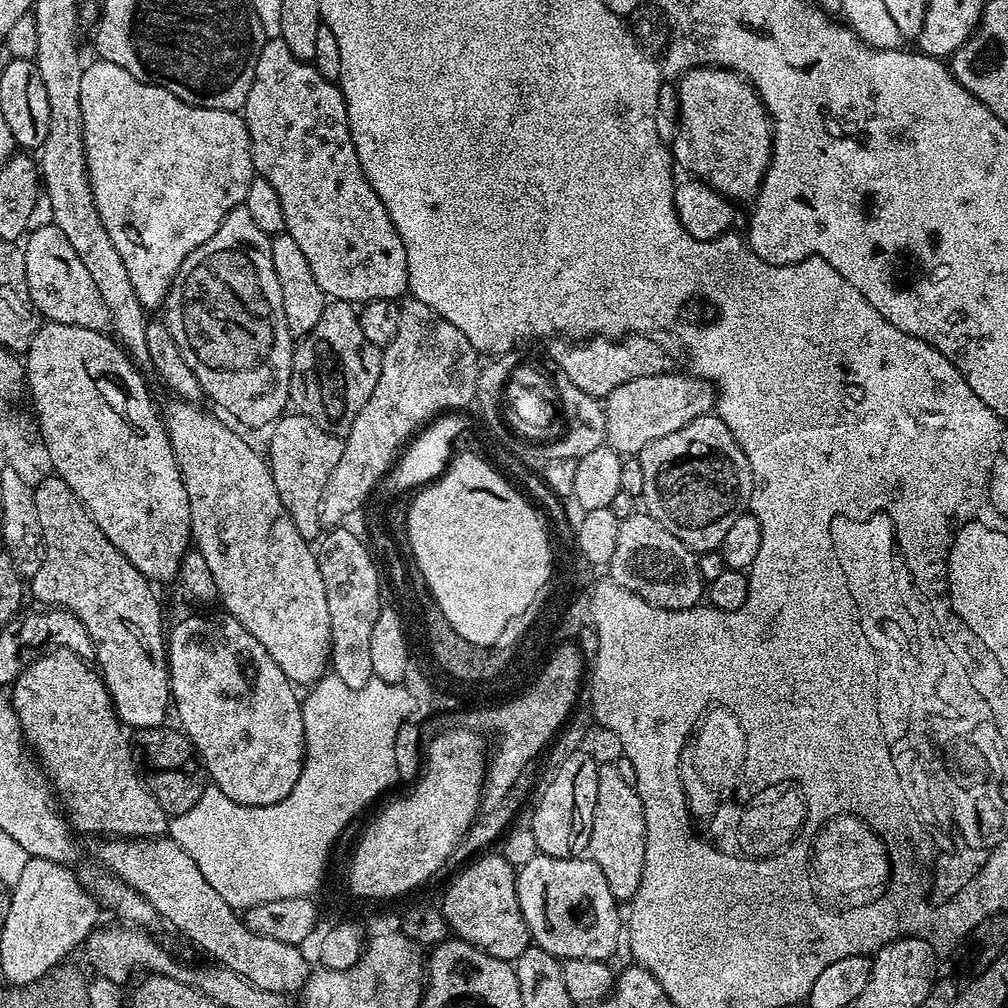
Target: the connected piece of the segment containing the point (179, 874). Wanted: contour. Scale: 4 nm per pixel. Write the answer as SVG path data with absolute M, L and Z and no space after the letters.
M167 835L151 838L100 838L96 844L96 860L101 864L105 873L111 874L121 880L127 888L133 888L138 894L142 894L154 906L157 917L165 920L172 928L177 928L190 943L196 948L201 948L208 955L209 961L218 963L223 968L234 970L250 986L258 986L258 990L270 990L271 992L283 992L285 994L299 993L308 980L310 965L306 957L300 953L301 949L294 944L278 942L278 938L262 938L262 934L254 934L244 925L243 919L238 915L237 909L229 906L218 895L218 890L206 882L202 870L194 863L194 858L178 846Z

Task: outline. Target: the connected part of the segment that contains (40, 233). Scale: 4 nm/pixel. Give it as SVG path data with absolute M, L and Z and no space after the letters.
M45 222L41 228L35 228L27 233L22 247L28 293L36 311L45 321L53 324L82 326L86 330L104 332L110 325L111 316L82 258L78 258L74 246L70 246L66 234L62 234L56 224Z

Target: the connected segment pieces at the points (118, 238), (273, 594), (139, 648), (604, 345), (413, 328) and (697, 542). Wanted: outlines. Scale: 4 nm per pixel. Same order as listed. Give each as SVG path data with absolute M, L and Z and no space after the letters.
M99 58L93 61L92 65L89 63L85 67L82 74L80 102L82 104L82 130L84 131L84 157L88 167L88 181L94 194L94 206L98 210L98 218L102 220L102 226L106 228L106 234L110 236L110 242L114 242L114 250L118 250L118 255L126 266L126 274L129 275L130 284L134 294L137 295L138 302L145 310L159 309L168 296L172 279L178 274L182 262L186 262L188 255L198 250L198 246L202 246L202 242L206 242L206 238L210 238L210 234L214 234L214 230L222 226L222 218L226 218L230 210L243 205L246 194L250 190L250 182L254 179L252 151L250 150L252 140L248 137L244 118L240 112L210 110L202 106L187 104L182 102L182 98L174 98L170 90L162 90L162 86L134 78L134 74L126 74L126 70L122 70L122 66L114 66L114 62L106 62Z
M179 398L169 401L162 408L162 419L190 502L191 543L195 551L206 558L217 587L216 595L219 602L224 603L223 611L242 622L242 626L266 646L266 654L278 662L282 674L286 674L293 685L315 684L329 671L332 635L326 586L322 582L322 570L318 570L313 545L298 534L298 526L294 526L286 506L282 506L267 459L261 453L259 456L235 432L235 427L227 428L219 415L203 412L199 403Z
M48 474L40 485L35 485L34 506L38 506L38 526L42 526L44 557L42 566L38 566L38 574L30 577L33 594L44 606L74 613L86 626L96 648L95 663L104 677L121 724L132 730L161 727L167 721L164 719L170 716L172 691L168 688L166 623L160 617L160 604L152 589L155 587L126 559L122 550L118 550L118 546L98 530L94 518L90 518L74 490L70 490L60 476Z
M633 334L623 338L593 338L583 342L565 343L565 348L560 348L556 352L556 368L578 386L578 390L586 390L586 394L597 398L607 398L622 382L630 382L634 378L643 376L653 376L659 372L669 371L668 356L664 353L662 345L648 334Z
M409 299L400 310L398 318L398 334L382 352L382 374L378 374L378 383L374 386L374 394L366 398L366 406L358 410L358 418L354 418L354 426L350 426L347 436L343 437L344 449L338 466L334 466L334 474L326 482L326 490L322 490L320 503L320 522L324 526L340 526L347 516L352 516L368 500L368 495L383 481L393 465L400 458L406 445L425 425L444 413L455 413L467 409L468 403L476 400L476 383L482 367L481 357L466 342L466 334L458 330L446 318L439 316L430 306Z
M715 414L694 418L694 422L682 426L682 430L674 430L674 434L666 434L666 438L658 438L654 442L650 442L638 454L638 459L642 466L642 474L646 478L646 486L644 487L644 495L642 497L643 507L649 515L660 522L666 530L670 530L671 534L674 534L675 538L680 539L692 552L699 554L701 552L717 551L722 538L726 538L726 533L730 530L730 526L734 526L735 520L749 511L748 500L752 497L752 471L750 470L750 462L746 458L746 454L742 454L742 450L734 438L734 434L730 434L726 422L722 422L720 417Z

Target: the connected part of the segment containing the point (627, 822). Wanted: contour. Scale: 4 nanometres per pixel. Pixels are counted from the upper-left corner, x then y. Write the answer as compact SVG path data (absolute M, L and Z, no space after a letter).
M615 763L598 767L598 802L594 802L594 826L590 826L587 855L602 870L617 901L630 902L638 894L646 862L646 814L636 786L621 779Z

